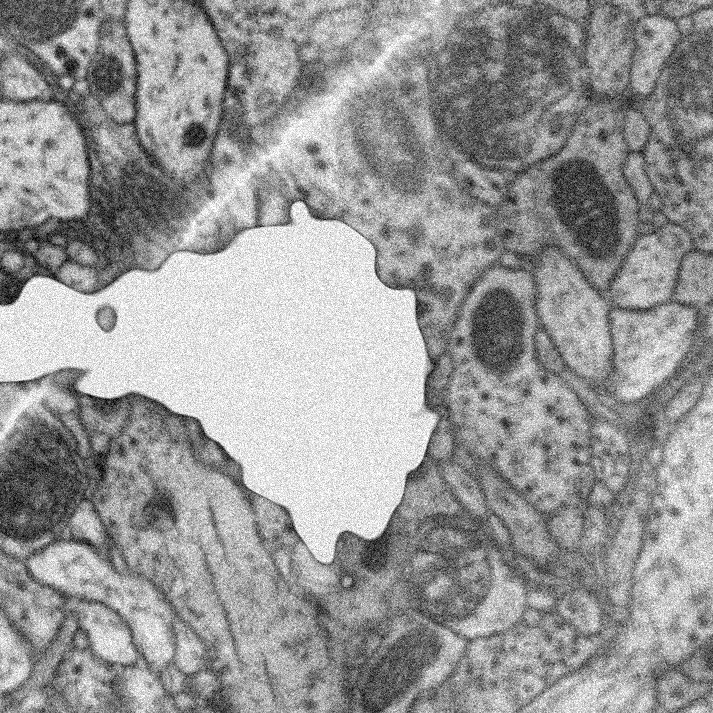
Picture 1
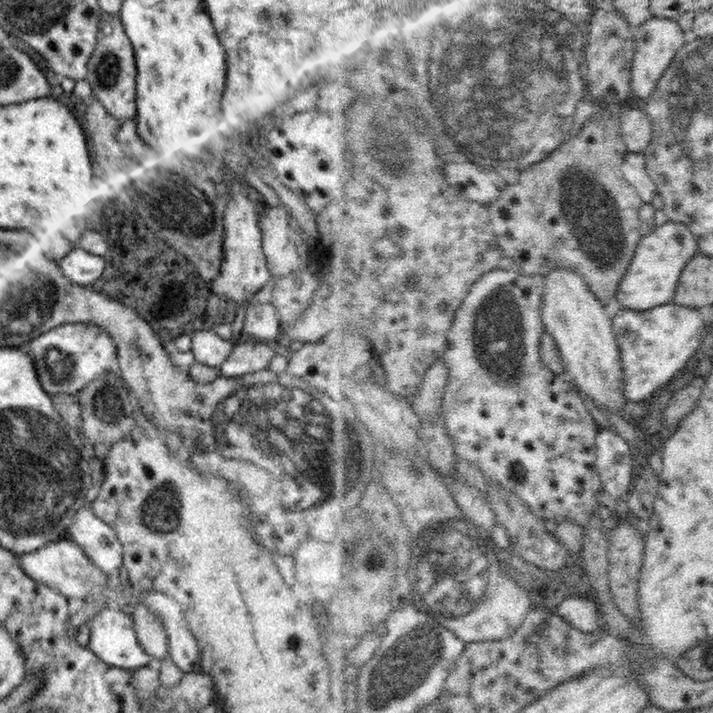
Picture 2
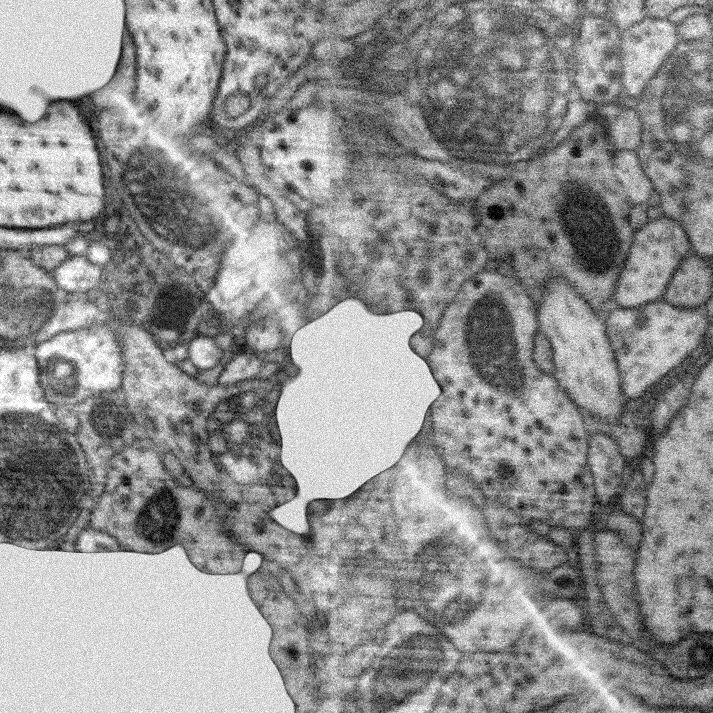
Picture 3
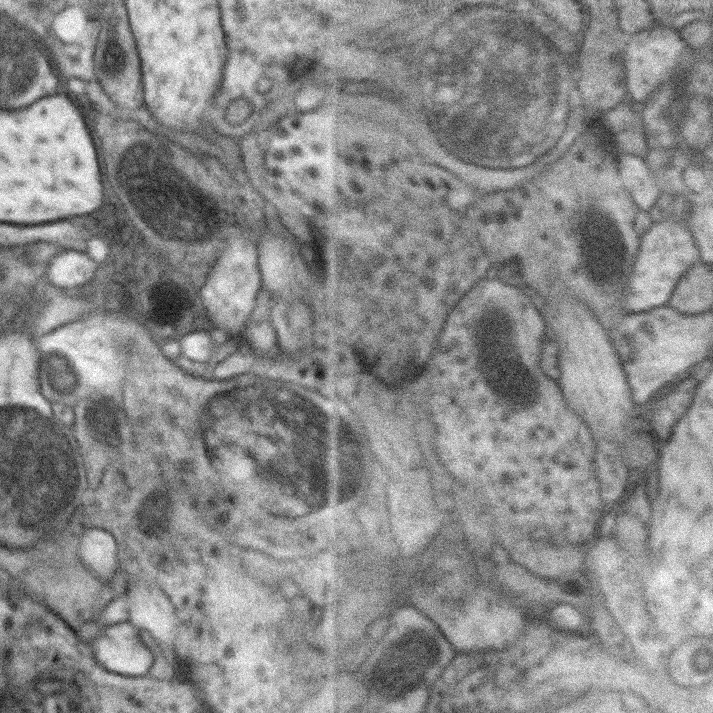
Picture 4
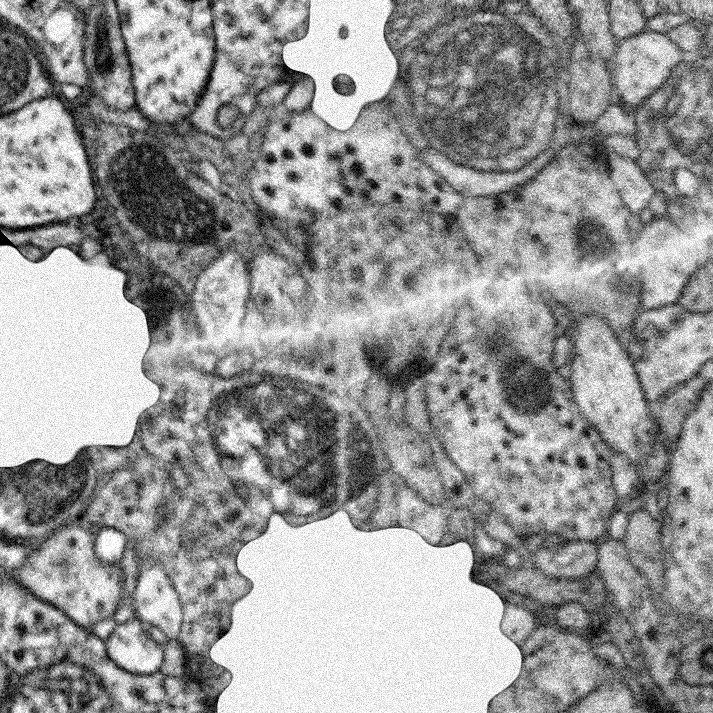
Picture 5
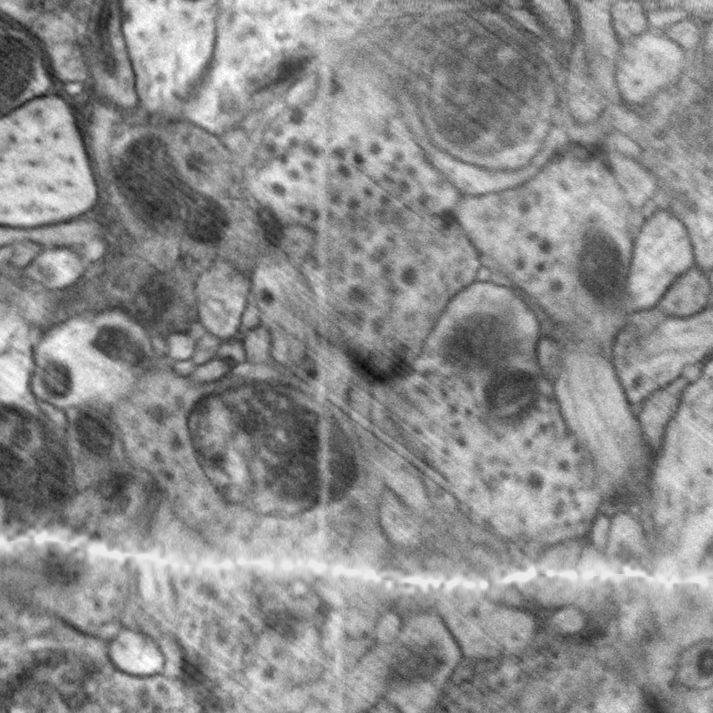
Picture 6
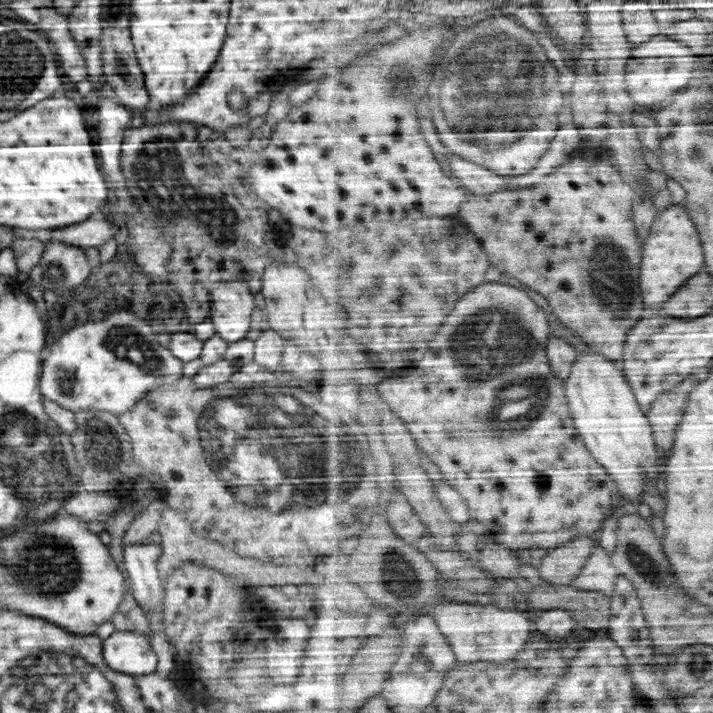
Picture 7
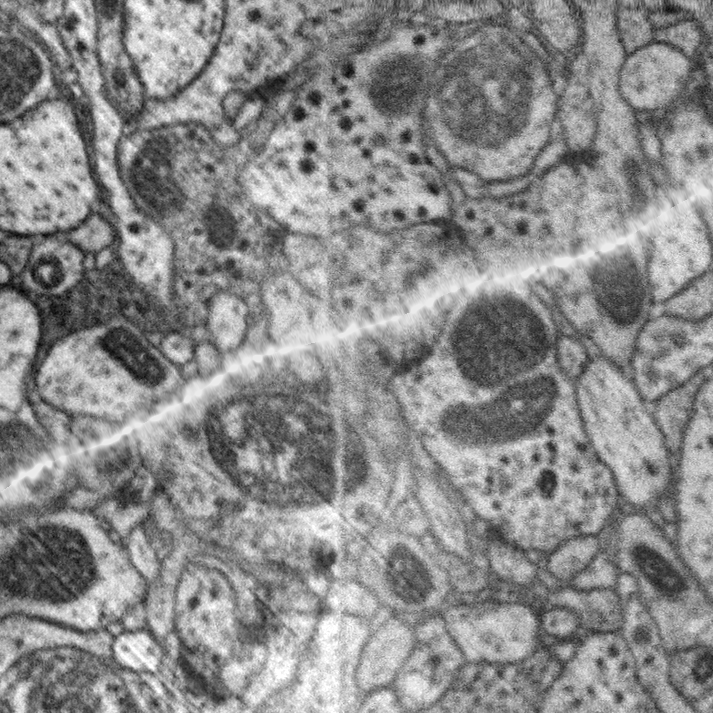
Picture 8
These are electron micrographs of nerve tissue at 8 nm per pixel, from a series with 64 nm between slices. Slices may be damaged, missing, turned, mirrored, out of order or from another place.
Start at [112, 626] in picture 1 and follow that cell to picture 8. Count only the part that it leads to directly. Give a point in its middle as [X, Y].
[137, 650]

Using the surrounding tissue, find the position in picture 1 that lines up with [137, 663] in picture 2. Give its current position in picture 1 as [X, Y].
[137, 662]

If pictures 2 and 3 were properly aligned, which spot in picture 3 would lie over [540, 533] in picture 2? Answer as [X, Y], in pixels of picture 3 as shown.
[531, 532]

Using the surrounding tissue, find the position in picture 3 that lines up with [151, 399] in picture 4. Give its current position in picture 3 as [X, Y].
[155, 404]

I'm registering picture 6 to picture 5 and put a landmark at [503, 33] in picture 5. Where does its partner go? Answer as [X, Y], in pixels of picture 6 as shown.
[504, 31]

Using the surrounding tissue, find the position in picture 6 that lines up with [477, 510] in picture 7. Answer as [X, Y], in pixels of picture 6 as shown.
[468, 510]

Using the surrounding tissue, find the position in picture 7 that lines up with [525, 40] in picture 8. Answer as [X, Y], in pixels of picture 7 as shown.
[532, 37]

